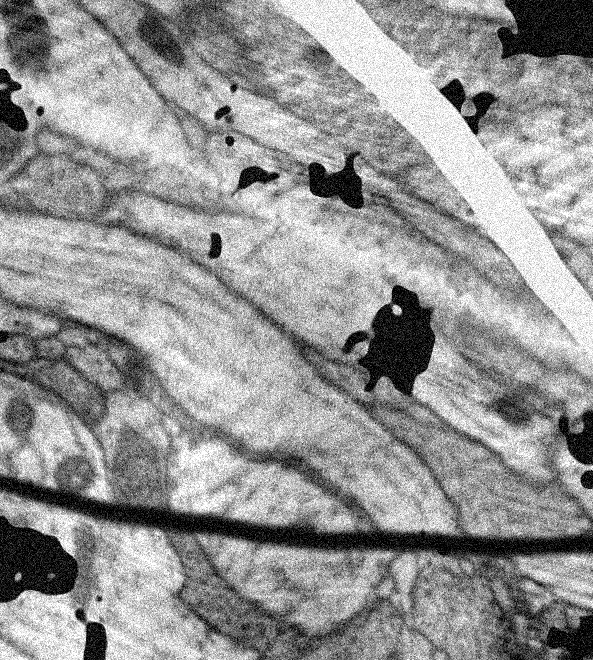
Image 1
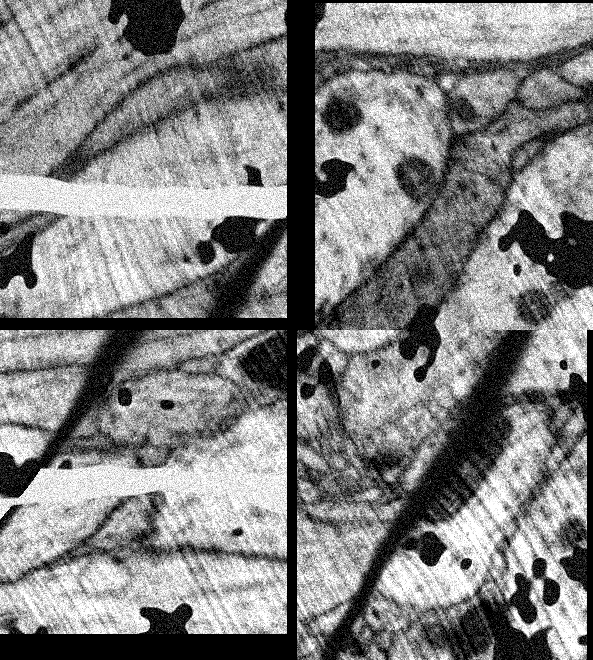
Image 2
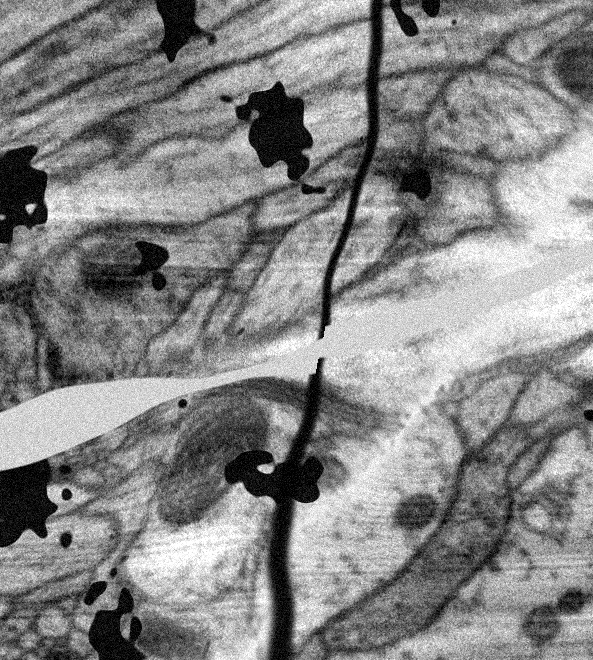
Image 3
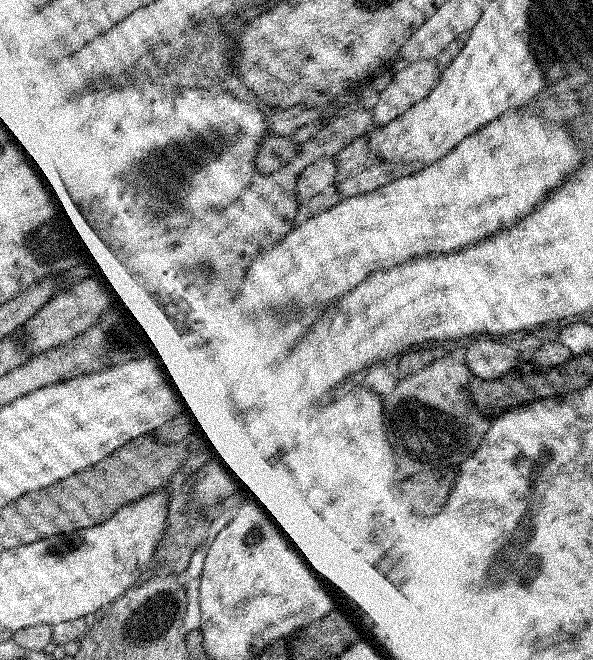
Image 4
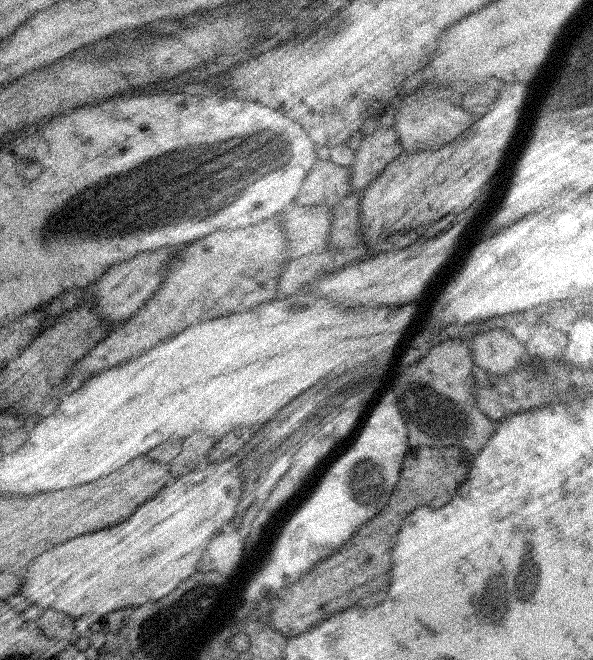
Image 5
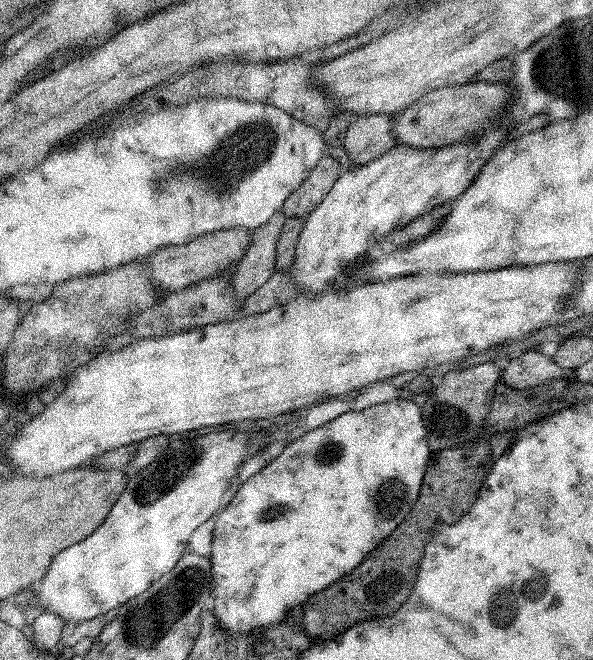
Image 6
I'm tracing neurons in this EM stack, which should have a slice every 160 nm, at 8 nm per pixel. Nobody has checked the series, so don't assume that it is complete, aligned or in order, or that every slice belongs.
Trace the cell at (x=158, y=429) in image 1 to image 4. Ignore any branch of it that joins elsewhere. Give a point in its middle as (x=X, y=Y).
(x=439, y=429)

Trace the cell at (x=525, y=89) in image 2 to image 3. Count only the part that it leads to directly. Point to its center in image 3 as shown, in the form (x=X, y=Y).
(x=545, y=395)

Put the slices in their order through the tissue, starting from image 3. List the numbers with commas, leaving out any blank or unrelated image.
3, 2, 6, 5, 4, 1

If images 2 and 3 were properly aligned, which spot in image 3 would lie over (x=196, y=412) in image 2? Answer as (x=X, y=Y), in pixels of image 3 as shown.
(x=485, y=118)

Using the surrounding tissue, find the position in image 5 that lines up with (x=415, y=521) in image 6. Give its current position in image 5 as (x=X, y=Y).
(x=409, y=511)

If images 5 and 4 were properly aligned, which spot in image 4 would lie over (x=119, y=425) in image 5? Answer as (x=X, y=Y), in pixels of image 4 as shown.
(x=95, y=424)

